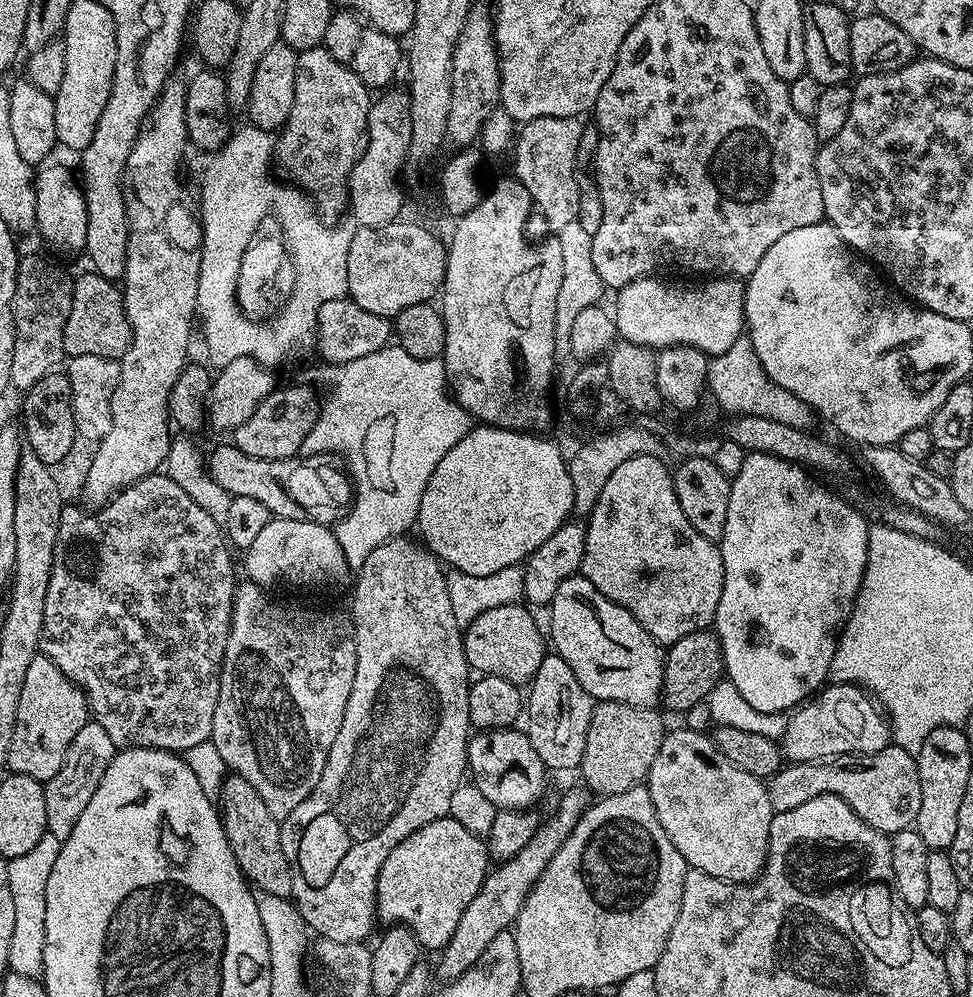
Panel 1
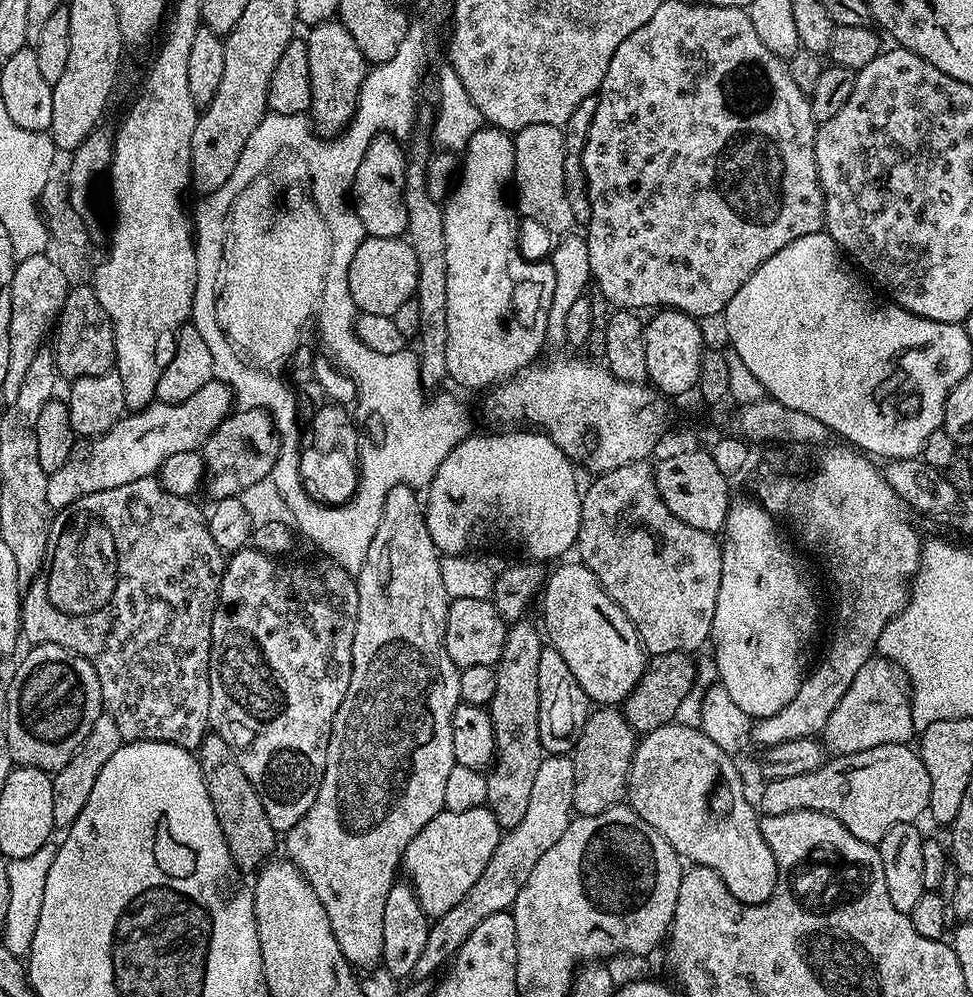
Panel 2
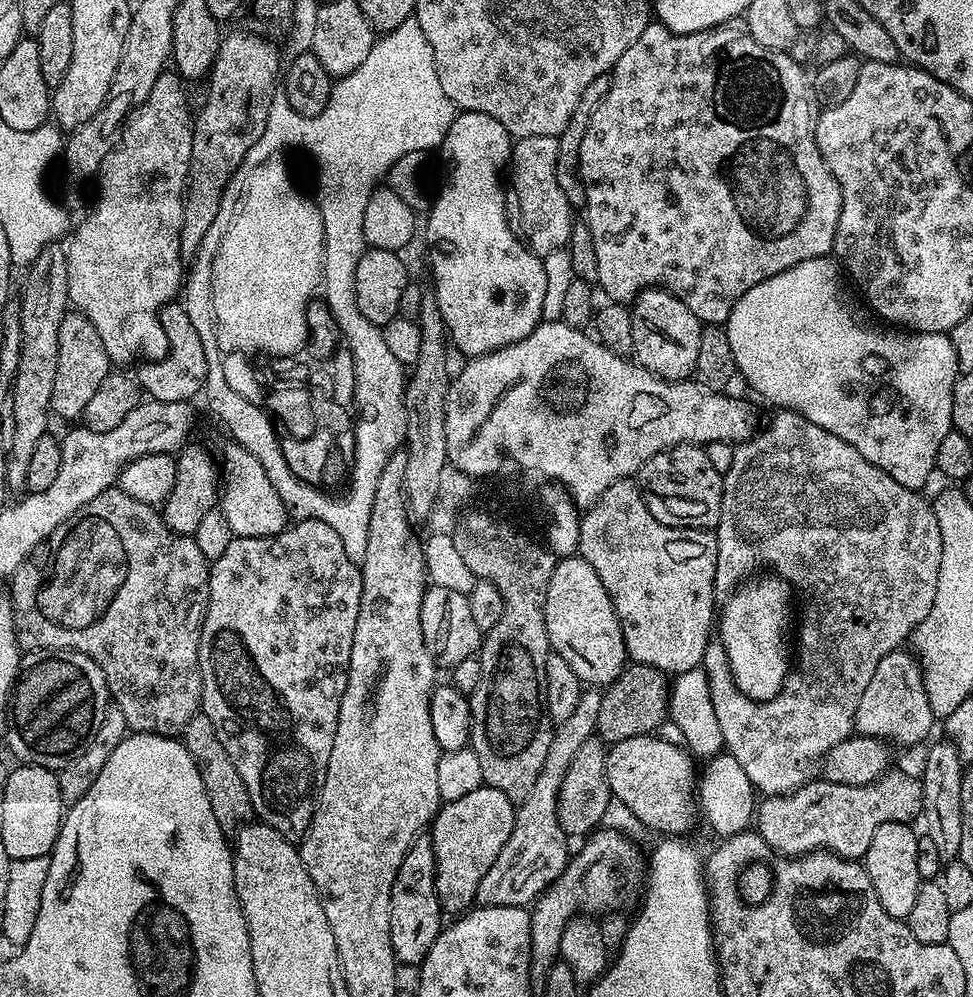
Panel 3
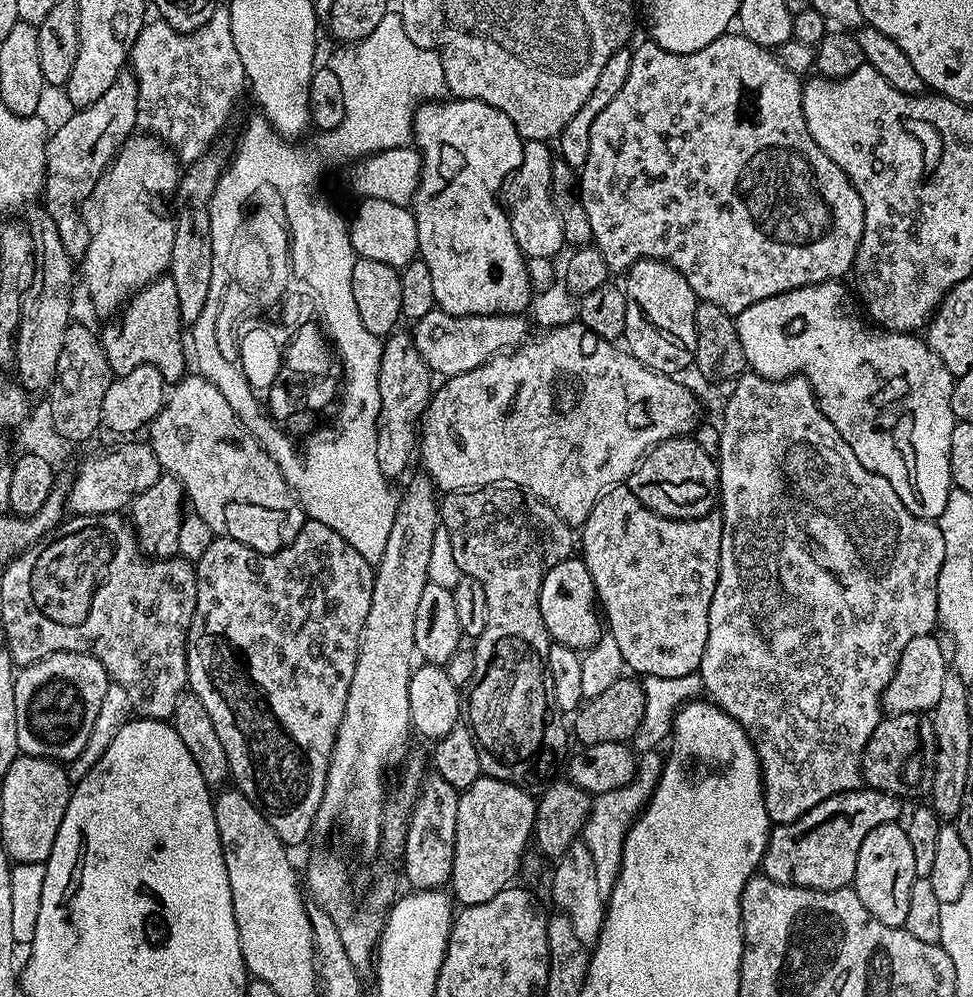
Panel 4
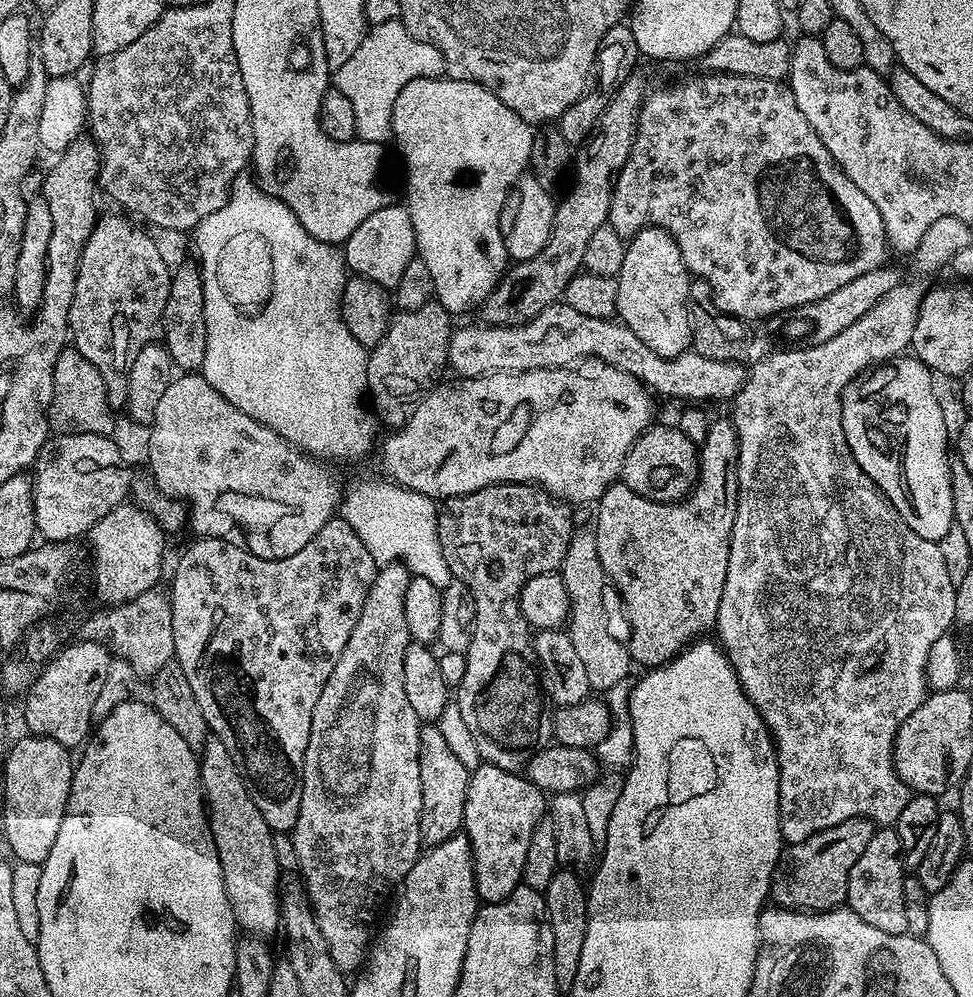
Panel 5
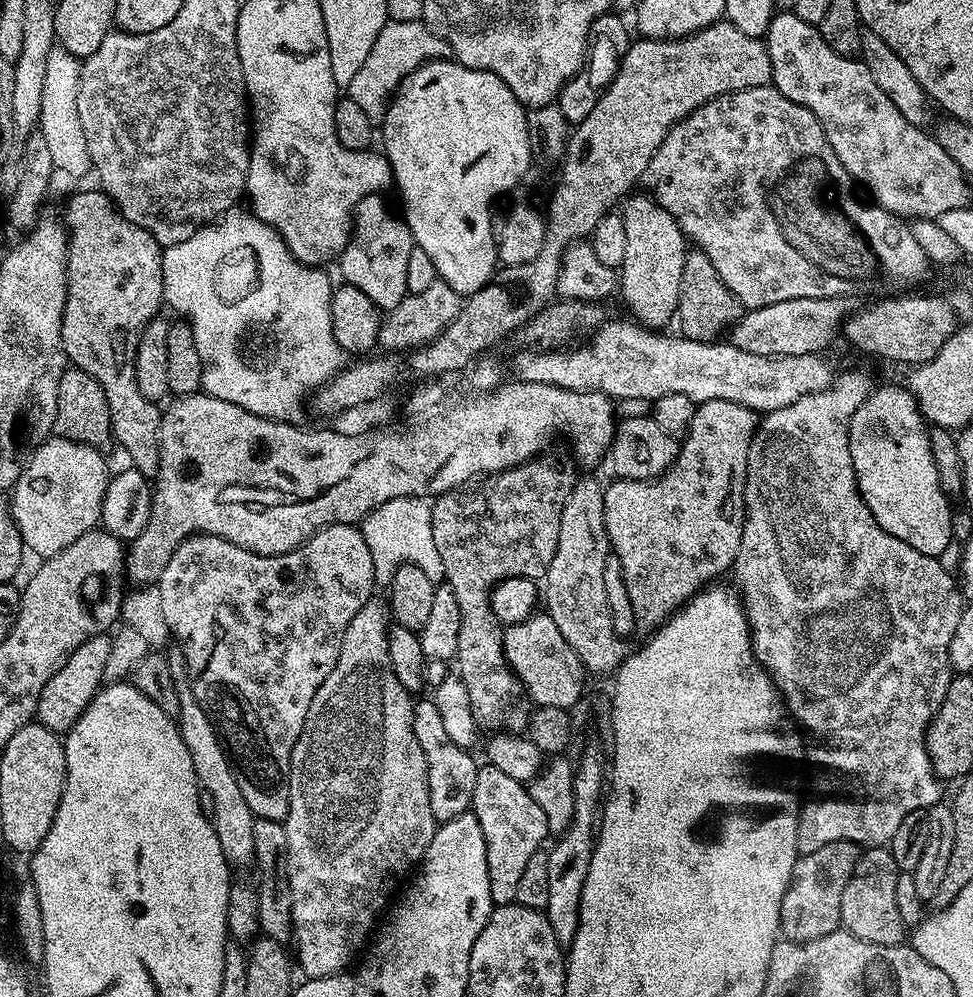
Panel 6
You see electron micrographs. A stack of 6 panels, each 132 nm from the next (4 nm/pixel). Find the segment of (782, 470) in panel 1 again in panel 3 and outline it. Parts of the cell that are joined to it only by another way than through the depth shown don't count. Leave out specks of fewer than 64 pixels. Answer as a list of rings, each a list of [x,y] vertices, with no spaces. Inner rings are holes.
[[[769,576],[769,580],[752,578],[741,584],[723,601],[718,616],[718,640],[726,650],[734,682],[742,694],[755,700],[776,697],[790,671],[788,627],[794,624],[794,592],[779,576]]]

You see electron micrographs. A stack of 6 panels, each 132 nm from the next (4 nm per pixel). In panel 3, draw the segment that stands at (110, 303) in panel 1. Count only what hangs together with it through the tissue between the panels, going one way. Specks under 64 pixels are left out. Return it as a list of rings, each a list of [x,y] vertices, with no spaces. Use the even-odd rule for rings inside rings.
[[[69,310],[58,326],[58,370],[54,370],[54,394],[52,412],[68,422],[81,419],[90,398],[97,392],[98,386],[110,374],[110,361],[106,346],[102,346],[102,334],[94,330],[94,322],[81,312]]]

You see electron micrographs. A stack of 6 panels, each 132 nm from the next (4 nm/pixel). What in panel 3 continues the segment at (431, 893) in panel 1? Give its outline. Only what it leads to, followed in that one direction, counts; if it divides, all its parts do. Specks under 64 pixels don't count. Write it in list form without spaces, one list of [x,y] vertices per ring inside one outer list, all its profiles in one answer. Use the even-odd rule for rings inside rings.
[[[485,786],[473,790],[471,794],[465,794],[463,798],[447,801],[437,812],[436,819],[430,825],[430,835],[436,859],[436,893],[445,913],[463,914],[473,907],[478,882],[482,882],[486,870],[494,866],[494,858],[498,858],[502,846],[506,846],[506,838],[510,838],[510,830],[514,830],[516,810],[517,805],[510,798],[506,798],[502,790]]]

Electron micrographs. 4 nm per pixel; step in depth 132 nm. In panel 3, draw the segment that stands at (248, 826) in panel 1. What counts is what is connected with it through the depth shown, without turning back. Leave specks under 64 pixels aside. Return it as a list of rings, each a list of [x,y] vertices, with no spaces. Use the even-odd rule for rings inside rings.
[[[199,711],[190,722],[186,722],[182,733],[185,750],[194,758],[194,766],[198,766],[198,774],[202,774],[202,786],[206,786],[206,798],[210,798],[210,810],[214,810],[214,818],[218,818],[218,826],[222,826],[225,834],[237,831],[245,822],[253,819],[250,794],[246,790],[246,782],[242,782],[242,774],[230,762],[230,754],[226,754],[226,746],[218,738],[218,730],[214,730],[214,722]]]

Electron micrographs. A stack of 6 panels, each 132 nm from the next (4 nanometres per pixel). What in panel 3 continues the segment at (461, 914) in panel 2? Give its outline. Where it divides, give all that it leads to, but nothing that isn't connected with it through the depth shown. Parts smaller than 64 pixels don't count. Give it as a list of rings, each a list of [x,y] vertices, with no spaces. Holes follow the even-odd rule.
[[[581,691],[578,706],[574,706],[574,714],[570,714],[566,722],[555,725],[550,751],[546,754],[546,762],[542,764],[542,774],[538,774],[530,794],[526,794],[526,798],[519,801],[514,830],[510,830],[506,846],[502,846],[498,858],[494,858],[494,866],[490,866],[490,870],[486,870],[486,874],[482,876],[482,882],[478,882],[475,903],[479,907],[523,908],[531,905],[553,880],[563,874],[570,859],[570,838],[558,822],[558,794],[562,778],[566,778],[566,770],[570,770],[570,762],[574,762],[574,754],[582,747],[582,742],[596,736],[596,719],[601,707],[602,695],[599,691]]]

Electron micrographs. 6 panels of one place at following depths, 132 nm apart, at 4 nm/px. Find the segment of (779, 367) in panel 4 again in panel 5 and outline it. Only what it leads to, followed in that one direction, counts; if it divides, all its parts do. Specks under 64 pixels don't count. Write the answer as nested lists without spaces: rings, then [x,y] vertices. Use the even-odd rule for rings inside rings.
[[[915,358],[896,360],[893,364],[875,368],[853,380],[840,399],[840,421],[846,442],[860,469],[880,489],[881,496],[902,517],[904,525],[914,530],[914,534],[938,542],[946,530],[954,527],[955,514],[951,497],[950,432],[948,436],[944,408],[932,389],[933,373],[921,360]]]

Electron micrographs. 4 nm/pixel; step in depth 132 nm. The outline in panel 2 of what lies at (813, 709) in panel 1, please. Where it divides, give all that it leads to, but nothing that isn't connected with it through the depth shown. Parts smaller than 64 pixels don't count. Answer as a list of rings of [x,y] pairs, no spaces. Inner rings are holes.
[[[877,654],[858,670],[854,682],[850,682],[850,690],[846,690],[842,702],[834,706],[834,714],[830,714],[826,722],[822,740],[829,753],[847,754],[870,750],[874,746],[908,744],[912,735],[912,693],[908,677],[899,666]]]

